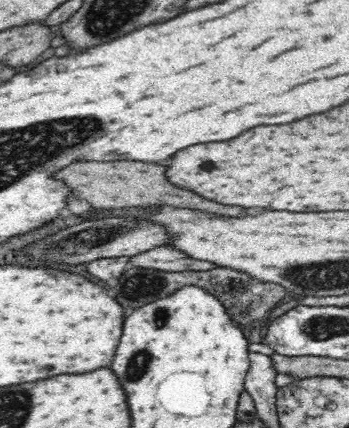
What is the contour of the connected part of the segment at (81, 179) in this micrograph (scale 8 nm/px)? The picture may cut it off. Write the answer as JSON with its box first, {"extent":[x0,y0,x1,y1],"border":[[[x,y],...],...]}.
{"extent":[55,162,247,216],"border":[[[73,162],[63,170],[61,174],[55,174],[55,178],[63,180],[67,186],[71,186],[73,194],[87,200],[95,208],[112,210],[116,208],[129,208],[129,206],[179,206],[179,208],[191,208],[201,212],[213,212],[213,214],[225,214],[225,216],[245,216],[247,210],[241,206],[223,206],[219,202],[199,198],[199,194],[191,194],[191,190],[183,190],[173,186],[165,176],[165,166],[157,164],[145,164],[145,162]]]}

